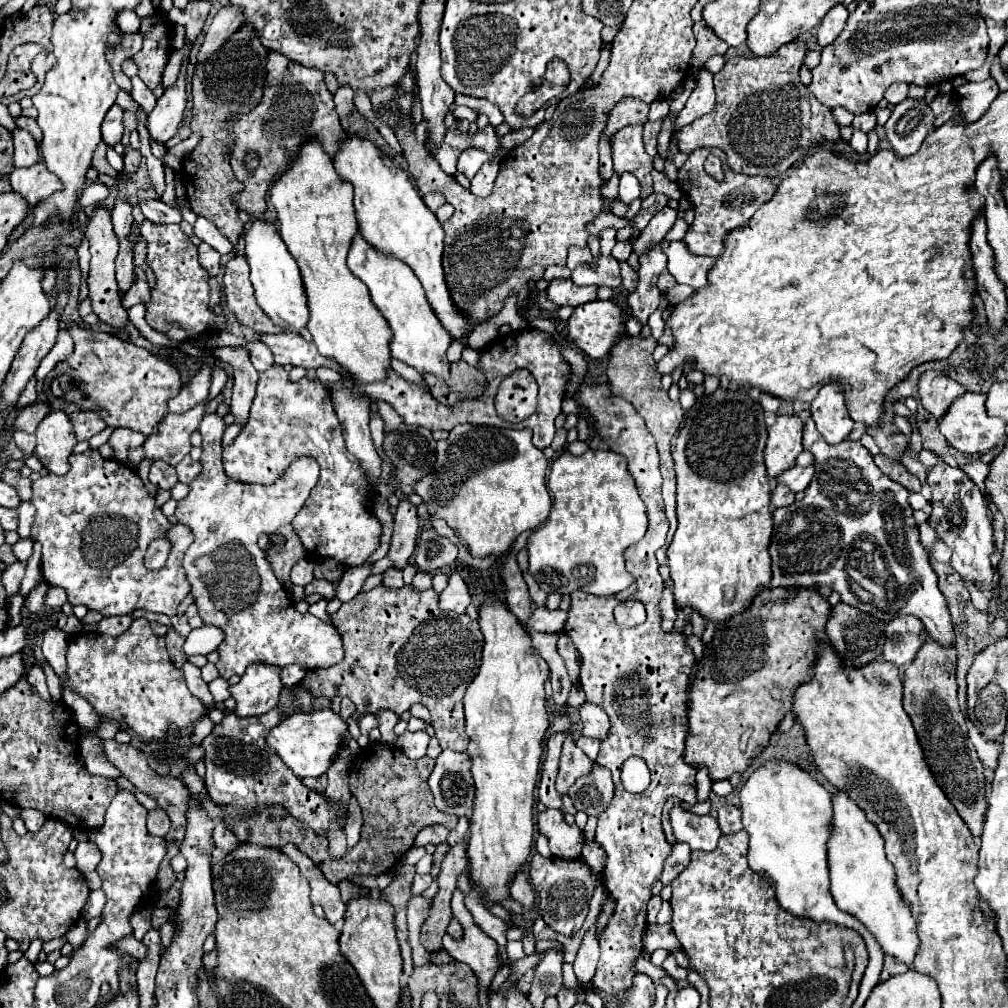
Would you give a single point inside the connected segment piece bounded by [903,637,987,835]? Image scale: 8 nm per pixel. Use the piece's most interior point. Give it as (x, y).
(930, 699)

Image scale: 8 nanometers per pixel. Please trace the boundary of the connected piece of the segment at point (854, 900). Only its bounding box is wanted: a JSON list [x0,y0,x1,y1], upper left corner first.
[827,791,919,969]

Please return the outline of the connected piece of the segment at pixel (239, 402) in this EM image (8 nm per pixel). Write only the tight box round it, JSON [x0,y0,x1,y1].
[213,347,257,423]

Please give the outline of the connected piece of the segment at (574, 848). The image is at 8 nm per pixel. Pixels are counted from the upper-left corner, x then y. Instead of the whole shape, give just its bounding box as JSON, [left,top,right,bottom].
[537,809,583,859]

